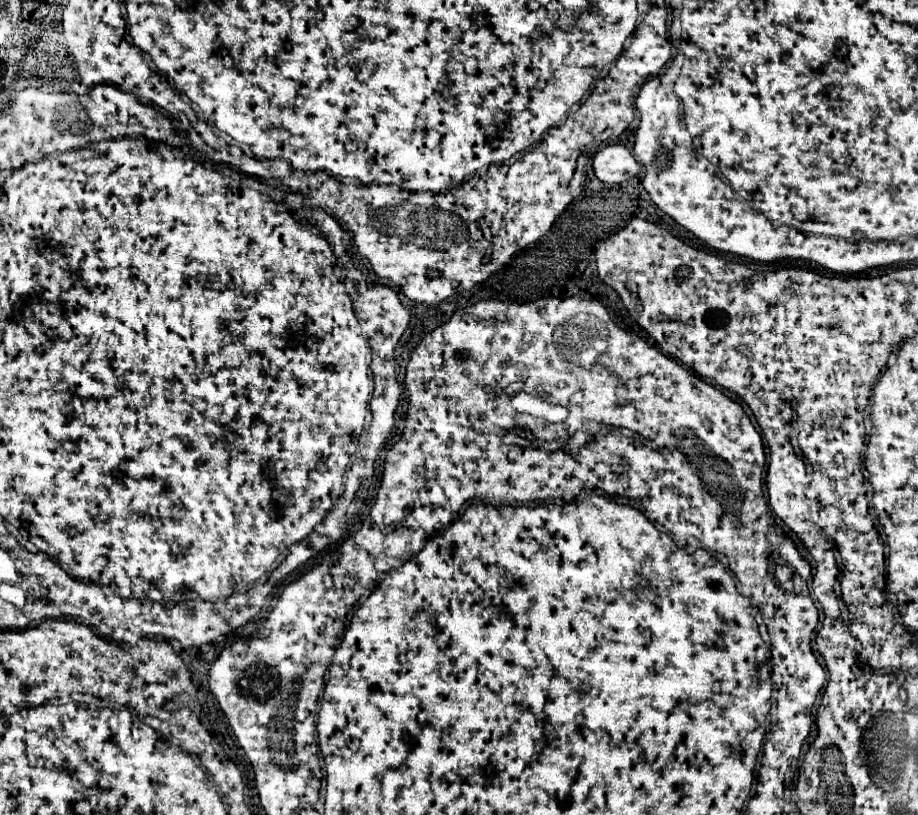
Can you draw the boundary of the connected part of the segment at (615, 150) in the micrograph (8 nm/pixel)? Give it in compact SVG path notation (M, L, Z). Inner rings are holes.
M608 144L594 156L594 172L606 184L622 184L638 176L640 164L626 146Z

